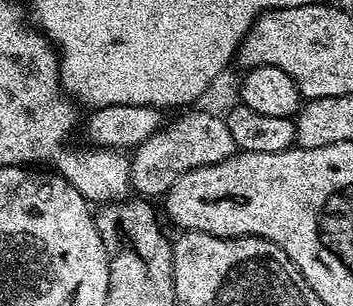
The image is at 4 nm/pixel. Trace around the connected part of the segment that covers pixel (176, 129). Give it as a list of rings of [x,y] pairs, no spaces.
[[[189,109],[178,119],[166,122],[155,133],[151,133],[151,137],[147,137],[147,141],[140,143],[138,147],[134,147],[131,152],[131,177],[129,178],[132,190],[141,197],[153,197],[149,195],[164,196],[165,192],[171,189],[171,185],[183,173],[187,173],[196,167],[203,165],[215,165],[219,161],[223,161],[227,157],[236,155],[239,148],[235,145],[235,137],[231,137],[231,129],[227,129],[224,118],[220,114],[212,115],[209,111],[193,111],[197,109]]]

